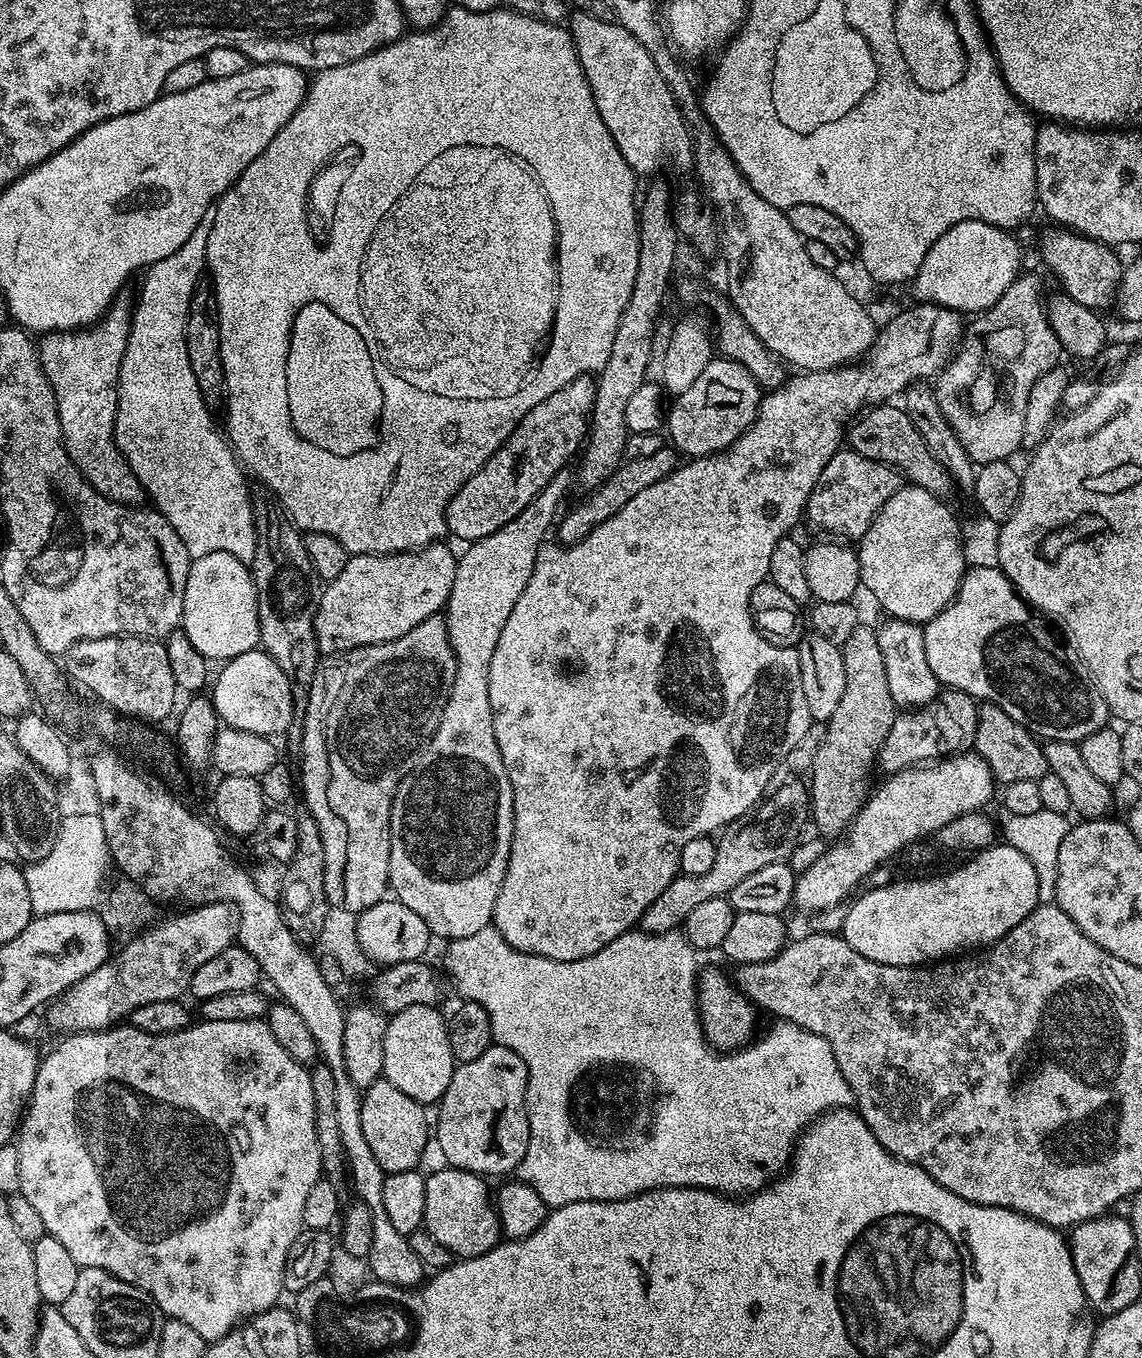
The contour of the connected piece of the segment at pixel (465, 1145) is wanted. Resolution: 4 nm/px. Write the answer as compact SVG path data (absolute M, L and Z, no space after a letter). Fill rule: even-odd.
M493 1043L492 1047L486 1050L486 1054L482 1054L479 1058L474 1058L474 1062L466 1062L465 1064L457 1063L454 1074L450 1078L450 1086L446 1086L446 1094L438 1102L440 1113L434 1116L434 1144L440 1147L440 1152L444 1155L443 1163L445 1165L461 1168L467 1172L474 1172L478 1176L485 1178L493 1178L492 1176L500 1176L503 1172L515 1173L519 1169L522 1158L526 1154L526 1146L530 1142L530 1122L528 1121L528 1071L526 1070L526 1062L522 1062L522 1058L518 1058L518 1054L509 1048L503 1048L498 1043Z

